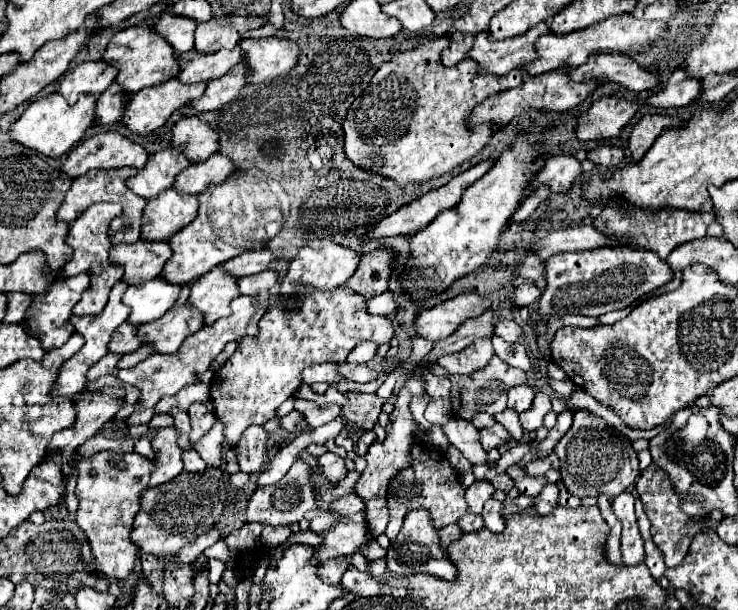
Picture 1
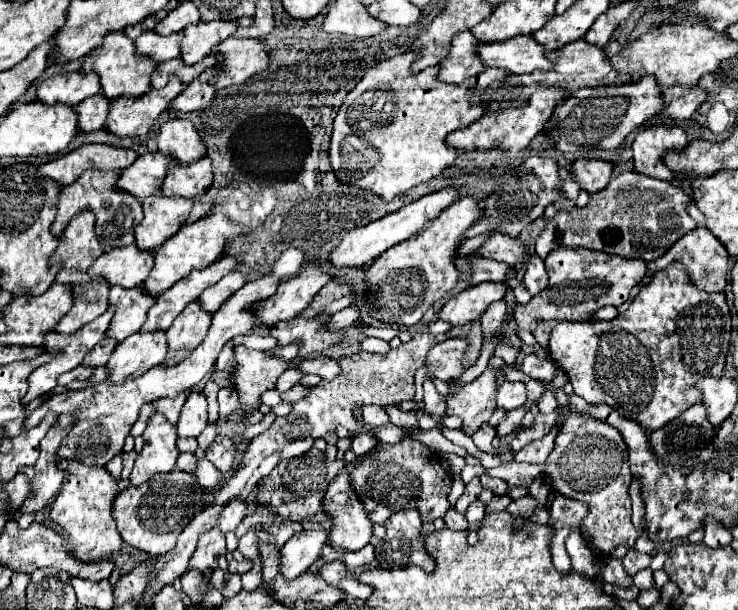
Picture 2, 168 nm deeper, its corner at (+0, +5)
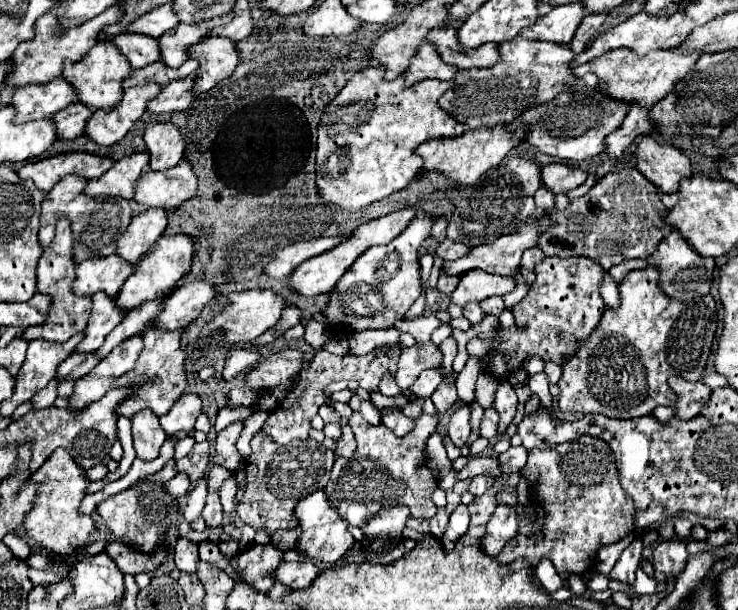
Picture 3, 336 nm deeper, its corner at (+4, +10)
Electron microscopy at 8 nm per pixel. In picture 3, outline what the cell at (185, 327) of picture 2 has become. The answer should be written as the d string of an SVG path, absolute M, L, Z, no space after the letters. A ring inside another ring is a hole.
M151 328L149 332L143 334L143 342L145 348L139 354L139 360L135 364L135 368L127 374L123 374L115 386L133 386L137 384L139 390L127 398L121 406L119 406L119 416L133 416L143 408L151 408L157 416L163 416L171 410L171 406L175 404L175 400L185 392L187 386L187 376L185 376L185 356L187 356L187 346L183 346L181 342L183 336L183 328L175 330L175 332L159 332L159 328Z

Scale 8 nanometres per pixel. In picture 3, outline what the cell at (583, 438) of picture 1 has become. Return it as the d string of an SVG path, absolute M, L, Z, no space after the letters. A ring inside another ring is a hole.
M579 436L555 448L531 450L521 472L531 486L535 514L528 517L521 505L516 505L519 532L501 550L497 556L499 562L507 564L515 558L527 558L535 566L545 556L565 580L567 572L583 574L591 570L601 548L629 536L635 524L635 506L619 484L615 456L611 456L605 440Z

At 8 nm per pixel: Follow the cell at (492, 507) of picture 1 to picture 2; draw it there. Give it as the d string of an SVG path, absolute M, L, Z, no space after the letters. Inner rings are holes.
M477 499L473 501L469 507L467 507L467 513L465 513L465 519L469 523L469 534L467 536L467 542L469 545L475 545L477 541L475 539L475 525L479 525L485 517L485 505Z

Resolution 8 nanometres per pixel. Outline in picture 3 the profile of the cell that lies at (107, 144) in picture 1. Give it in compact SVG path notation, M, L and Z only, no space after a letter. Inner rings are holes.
M65 152L57 154L39 162L29 162L23 168L19 168L19 176L31 178L39 190L49 192L63 176L77 174L87 180L103 176L111 166L115 164L109 156L99 156L91 152Z

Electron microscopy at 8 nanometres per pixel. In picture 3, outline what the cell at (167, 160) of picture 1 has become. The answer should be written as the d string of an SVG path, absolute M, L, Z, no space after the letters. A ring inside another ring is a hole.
M137 152L131 156L121 158L103 174L101 178L89 180L85 186L87 196L95 198L105 198L105 196L121 196L125 200L133 200L135 196L135 180L143 172L149 170L149 156L145 152Z

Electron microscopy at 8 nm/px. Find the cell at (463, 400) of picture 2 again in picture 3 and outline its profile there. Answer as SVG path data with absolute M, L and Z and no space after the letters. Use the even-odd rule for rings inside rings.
M459 402L459 406L453 410L449 426L447 426L447 432L449 432L449 438L453 440L453 444L463 446L467 442L467 438L471 434L469 418L471 418L471 406Z

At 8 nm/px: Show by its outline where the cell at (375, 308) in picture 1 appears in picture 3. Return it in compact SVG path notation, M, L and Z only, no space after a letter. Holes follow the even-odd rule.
M231 346L227 350L227 360L223 368L223 380L235 378L239 372L251 368L261 360L261 350L257 346Z

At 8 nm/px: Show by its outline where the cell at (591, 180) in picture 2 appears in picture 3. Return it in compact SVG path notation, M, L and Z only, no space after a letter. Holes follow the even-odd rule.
M553 162L543 168L543 184L555 194L561 194L561 192L565 194L565 192L581 186L587 178L589 178L589 172L585 172L577 166L573 168L569 164Z

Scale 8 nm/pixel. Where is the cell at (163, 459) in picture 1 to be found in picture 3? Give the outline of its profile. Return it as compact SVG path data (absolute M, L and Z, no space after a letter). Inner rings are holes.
M143 410L133 416L133 446L137 458L155 460L165 438L167 434L163 432L159 418L151 410Z

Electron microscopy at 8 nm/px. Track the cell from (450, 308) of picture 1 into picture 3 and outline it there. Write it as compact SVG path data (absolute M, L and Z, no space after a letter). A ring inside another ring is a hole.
M469 270L463 274L457 290L451 294L451 304L465 308L469 302L481 302L491 296L505 296L507 292L513 292L515 286L517 284L513 278Z

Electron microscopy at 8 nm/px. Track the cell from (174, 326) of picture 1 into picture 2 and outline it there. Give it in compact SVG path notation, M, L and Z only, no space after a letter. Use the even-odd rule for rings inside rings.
M133 333L119 343L107 363L109 381L125 383L159 365L167 353L167 339L163 333Z

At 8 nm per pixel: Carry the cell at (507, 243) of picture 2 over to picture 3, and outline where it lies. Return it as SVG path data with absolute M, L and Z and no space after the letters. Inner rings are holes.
M445 238L445 240L439 244L437 256L441 256L443 260L457 260L457 258L465 256L465 252L469 252L469 250L471 250L469 244L463 244L463 242L455 242L455 240Z

